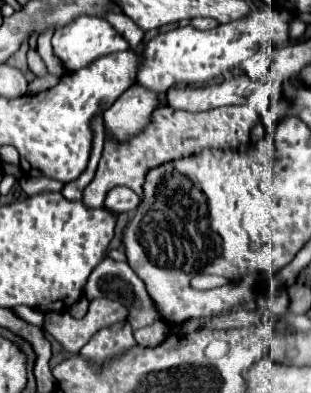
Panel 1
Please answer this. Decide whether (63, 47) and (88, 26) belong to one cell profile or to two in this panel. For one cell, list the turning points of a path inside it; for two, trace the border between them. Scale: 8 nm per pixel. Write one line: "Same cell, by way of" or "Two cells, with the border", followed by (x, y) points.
Same cell, by way of (74, 39)

